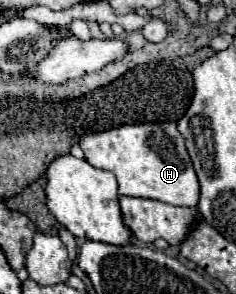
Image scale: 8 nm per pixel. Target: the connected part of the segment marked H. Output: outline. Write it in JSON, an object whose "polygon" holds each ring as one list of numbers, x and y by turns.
{"polygon":[[130,123,80,137,78,145,86,161,96,169,112,171,118,179,118,195,146,197,178,207,196,207,200,185,176,123]]}

